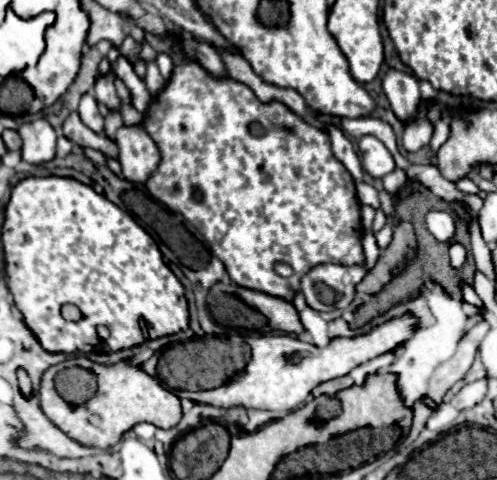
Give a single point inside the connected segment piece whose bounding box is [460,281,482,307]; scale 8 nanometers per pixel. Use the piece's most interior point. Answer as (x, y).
(468, 293)

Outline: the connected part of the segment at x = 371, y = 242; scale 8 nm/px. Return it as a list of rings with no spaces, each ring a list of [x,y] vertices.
[[[364,231],[362,237],[362,247],[366,258],[365,268],[367,271],[370,271],[375,266],[380,255],[380,249],[372,231]]]

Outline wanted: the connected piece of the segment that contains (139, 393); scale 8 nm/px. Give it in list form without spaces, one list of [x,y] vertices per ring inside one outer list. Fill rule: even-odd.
[[[86,357],[68,359],[64,363],[58,363],[50,367],[42,375],[42,383],[38,389],[40,407],[44,415],[70,439],[96,449],[108,449],[120,441],[120,437],[130,431],[136,423],[152,423],[160,429],[174,427],[182,417],[180,399],[172,395],[162,383],[150,375],[146,375],[140,367],[130,365],[128,361],[120,361],[114,365],[98,365]],[[64,367],[88,367],[88,371],[94,371],[98,375],[98,391],[96,395],[86,401],[84,405],[70,405],[54,389],[54,375],[56,371],[62,371]]]

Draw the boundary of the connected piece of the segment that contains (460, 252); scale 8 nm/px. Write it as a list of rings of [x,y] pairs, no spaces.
[[[452,243],[450,245],[450,265],[454,269],[460,269],[464,261],[466,261],[466,249],[460,243]]]

